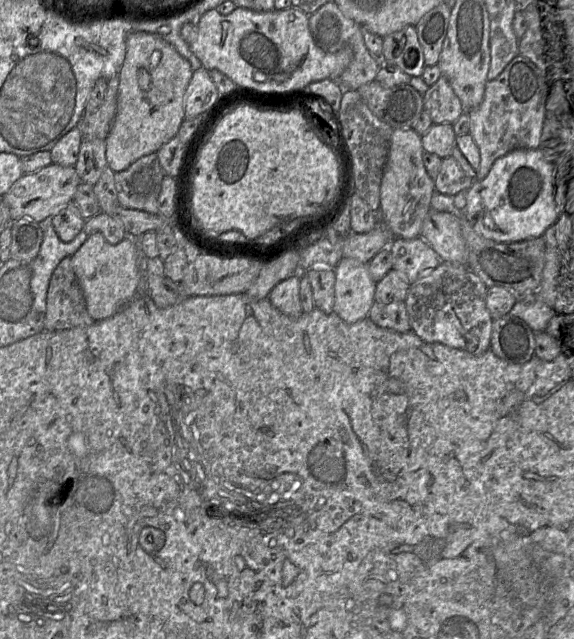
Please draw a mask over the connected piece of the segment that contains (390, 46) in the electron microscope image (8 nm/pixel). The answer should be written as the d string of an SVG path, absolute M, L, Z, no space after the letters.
M415 26L383 37L380 60L392 62L410 76L422 76L425 67L424 53Z

